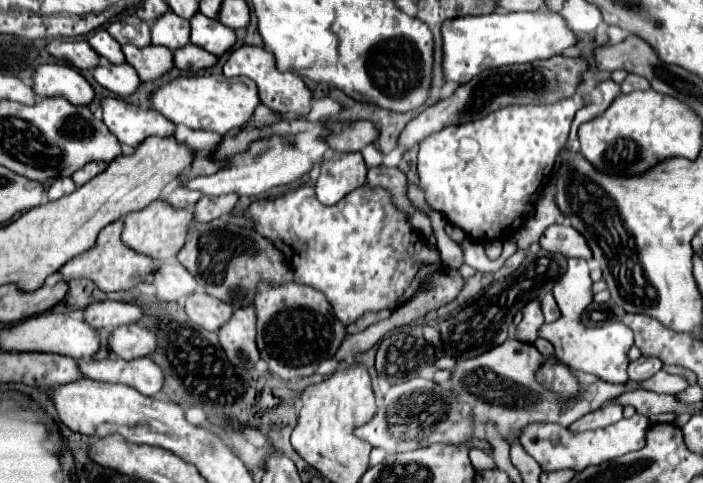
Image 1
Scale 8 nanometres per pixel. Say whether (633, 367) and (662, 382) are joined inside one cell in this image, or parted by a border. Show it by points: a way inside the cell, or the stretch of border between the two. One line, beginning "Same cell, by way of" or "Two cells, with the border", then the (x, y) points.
Two cells, with the border (634, 385), (649, 380), (650, 378), (652, 378), (652, 376), (655, 376), (661, 369), (663, 369)

